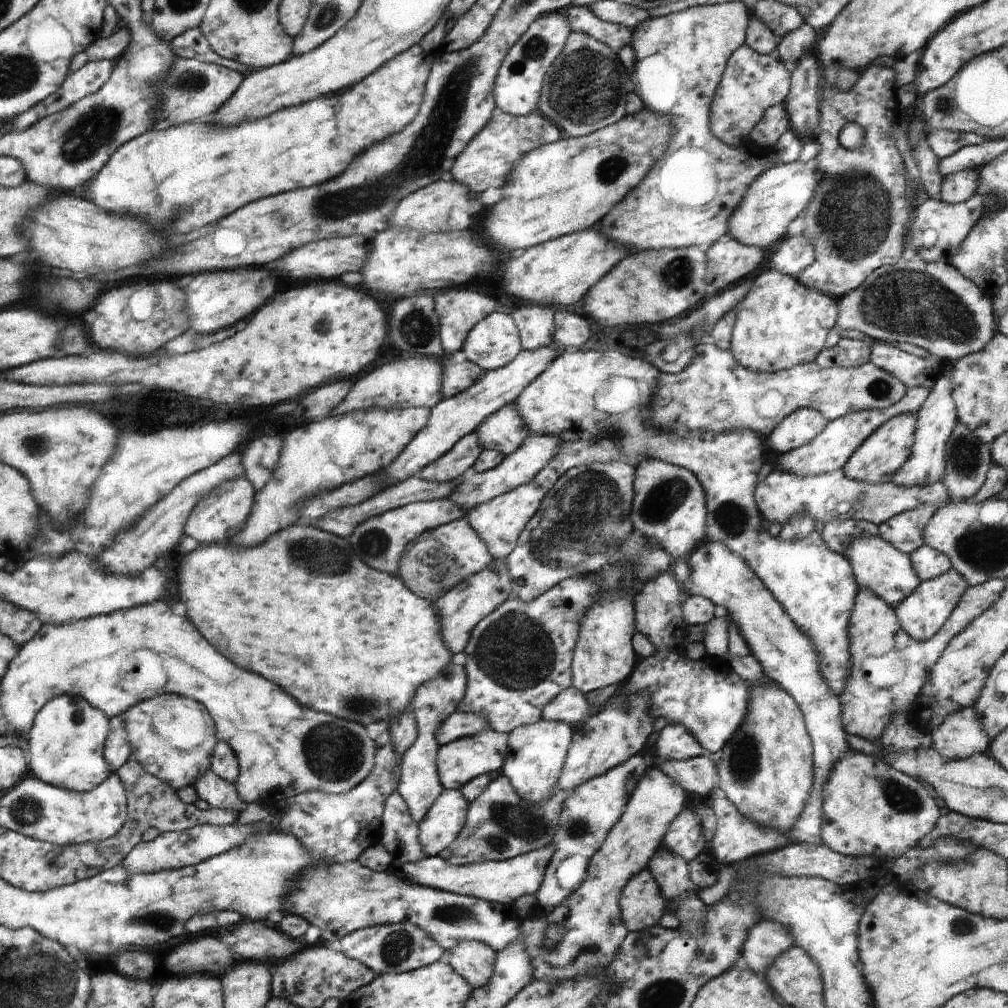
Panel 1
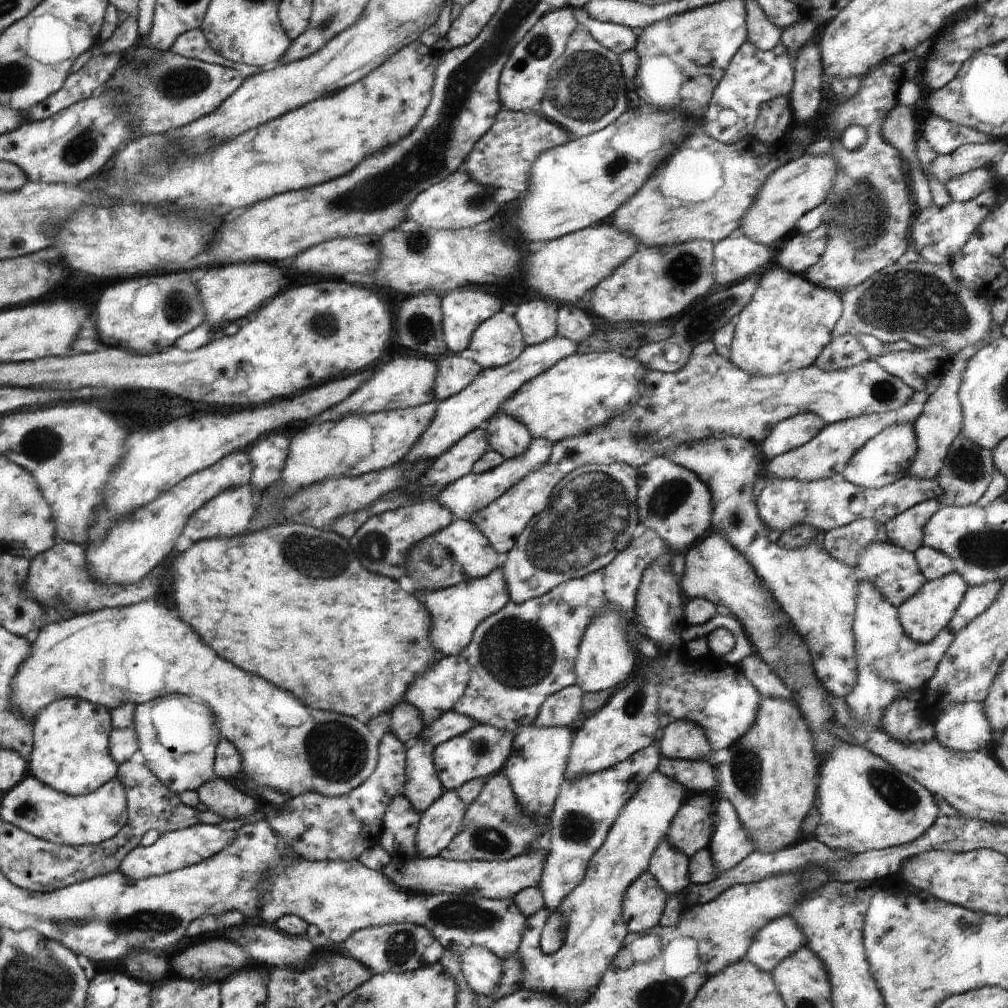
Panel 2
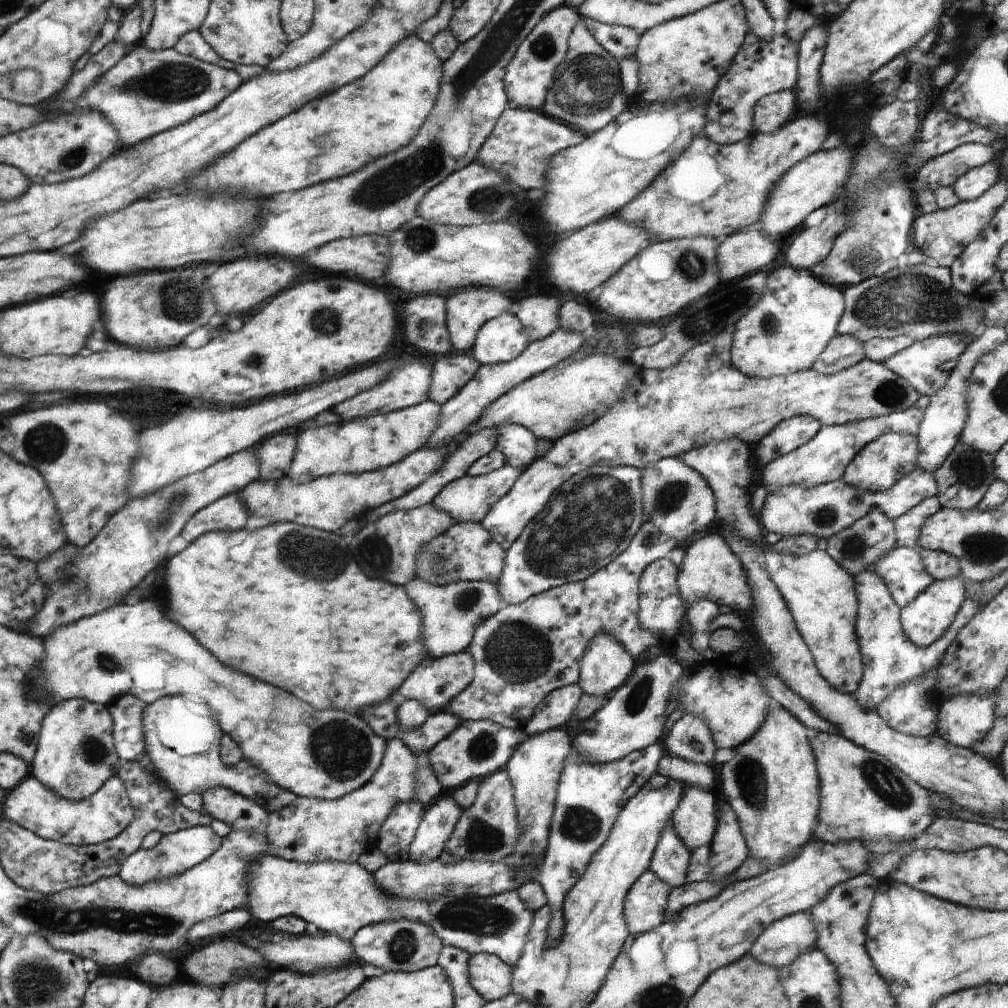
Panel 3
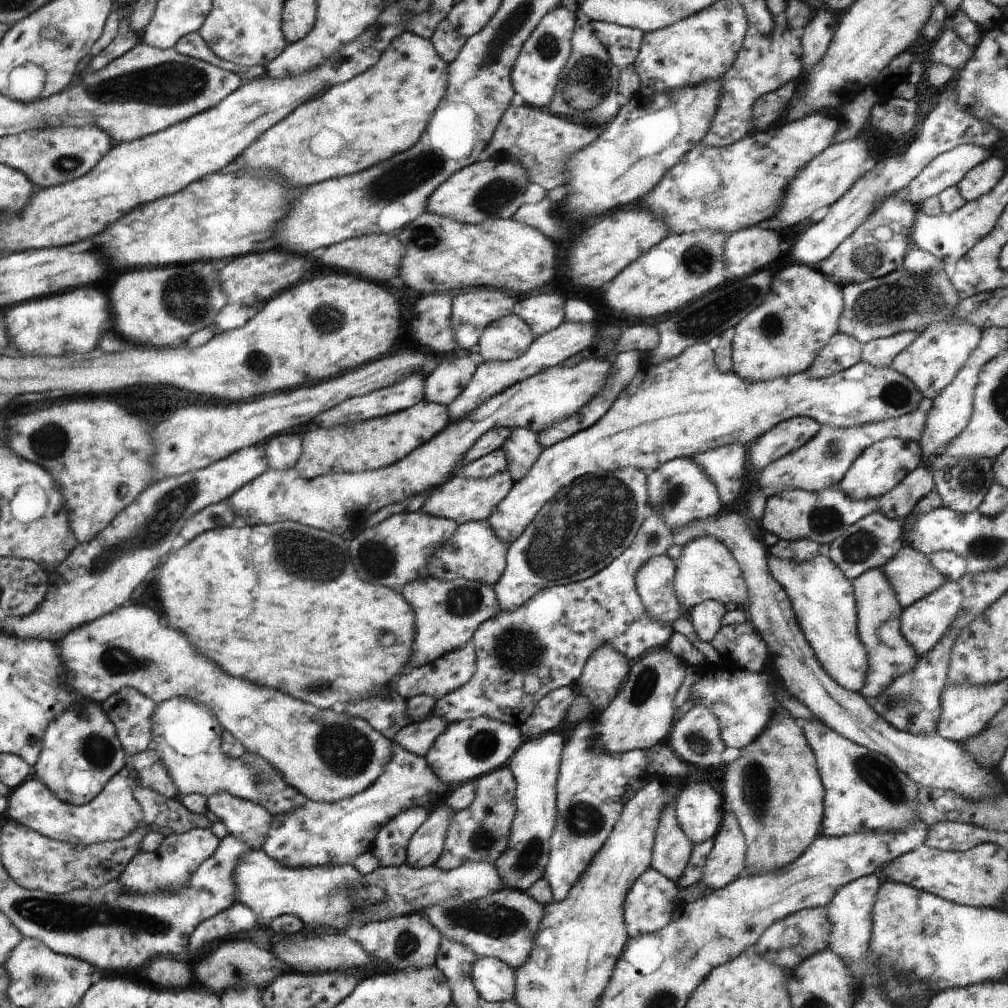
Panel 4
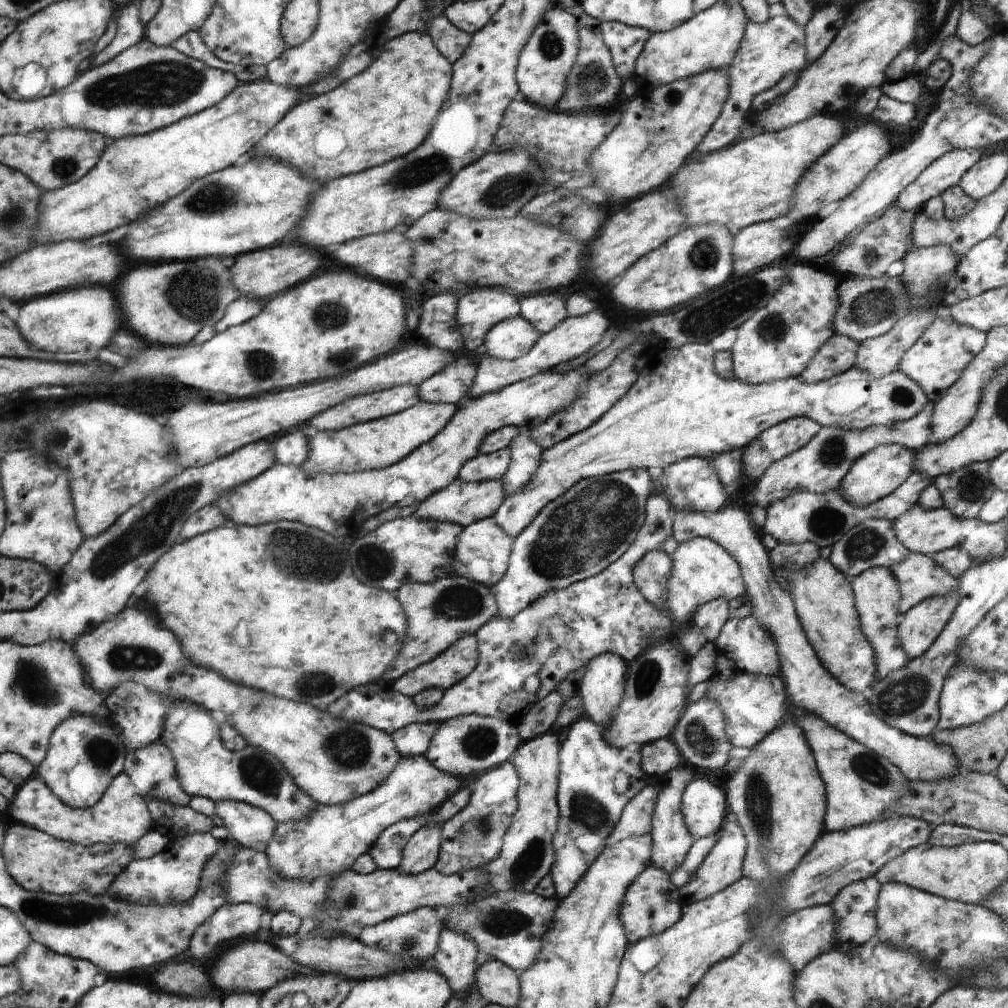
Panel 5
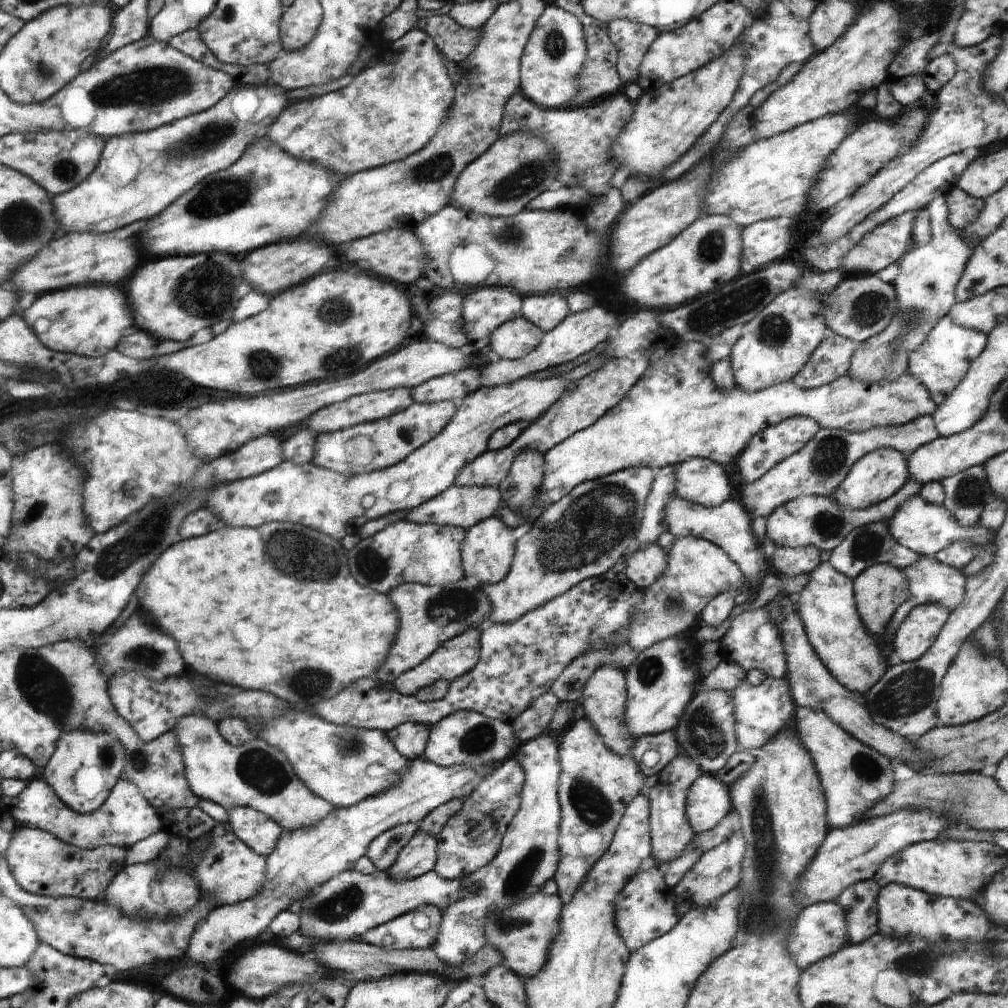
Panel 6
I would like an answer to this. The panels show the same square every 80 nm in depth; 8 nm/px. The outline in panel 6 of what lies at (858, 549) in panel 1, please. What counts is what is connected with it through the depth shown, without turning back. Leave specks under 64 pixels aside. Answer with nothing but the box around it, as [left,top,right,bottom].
[886,556,967,634]

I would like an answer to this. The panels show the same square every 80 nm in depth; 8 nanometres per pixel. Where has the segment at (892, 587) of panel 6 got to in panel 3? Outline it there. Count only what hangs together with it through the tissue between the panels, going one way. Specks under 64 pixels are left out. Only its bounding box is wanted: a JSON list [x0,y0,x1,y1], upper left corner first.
[851,569,981,711]

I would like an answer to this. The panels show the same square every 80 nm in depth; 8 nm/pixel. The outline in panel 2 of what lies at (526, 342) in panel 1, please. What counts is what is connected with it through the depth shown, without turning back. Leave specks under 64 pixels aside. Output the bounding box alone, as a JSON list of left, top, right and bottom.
[513,299,557,345]

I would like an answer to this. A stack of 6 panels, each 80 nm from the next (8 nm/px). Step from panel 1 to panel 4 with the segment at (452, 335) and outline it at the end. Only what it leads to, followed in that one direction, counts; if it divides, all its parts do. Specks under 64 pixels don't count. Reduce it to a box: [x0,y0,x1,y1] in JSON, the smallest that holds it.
[452,287,516,351]

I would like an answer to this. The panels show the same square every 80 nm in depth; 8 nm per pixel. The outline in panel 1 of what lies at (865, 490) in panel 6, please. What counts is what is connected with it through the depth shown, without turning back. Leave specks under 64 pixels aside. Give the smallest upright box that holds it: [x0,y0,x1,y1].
[843,413,917,485]

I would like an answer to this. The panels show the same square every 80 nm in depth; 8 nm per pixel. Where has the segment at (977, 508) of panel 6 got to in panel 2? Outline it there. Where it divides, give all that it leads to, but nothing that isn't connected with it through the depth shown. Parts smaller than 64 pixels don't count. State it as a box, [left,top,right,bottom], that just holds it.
[935,433,998,507]

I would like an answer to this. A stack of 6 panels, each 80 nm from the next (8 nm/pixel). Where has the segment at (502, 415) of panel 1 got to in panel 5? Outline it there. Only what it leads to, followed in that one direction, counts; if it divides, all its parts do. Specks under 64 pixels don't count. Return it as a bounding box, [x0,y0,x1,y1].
[504,430,543,495]

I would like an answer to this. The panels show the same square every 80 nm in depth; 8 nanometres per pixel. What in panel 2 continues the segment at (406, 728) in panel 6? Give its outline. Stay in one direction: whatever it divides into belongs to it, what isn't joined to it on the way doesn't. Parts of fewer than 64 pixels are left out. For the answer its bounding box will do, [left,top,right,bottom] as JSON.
[426,710,477,748]

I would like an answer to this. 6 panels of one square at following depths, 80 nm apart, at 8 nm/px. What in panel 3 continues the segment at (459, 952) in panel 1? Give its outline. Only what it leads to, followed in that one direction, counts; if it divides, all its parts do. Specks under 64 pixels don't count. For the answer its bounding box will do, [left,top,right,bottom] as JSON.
[469,953,512,1001]

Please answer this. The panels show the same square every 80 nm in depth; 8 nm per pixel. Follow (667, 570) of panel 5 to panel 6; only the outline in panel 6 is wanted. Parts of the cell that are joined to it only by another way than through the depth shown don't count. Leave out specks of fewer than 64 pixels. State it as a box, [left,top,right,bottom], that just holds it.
[625,543,667,590]

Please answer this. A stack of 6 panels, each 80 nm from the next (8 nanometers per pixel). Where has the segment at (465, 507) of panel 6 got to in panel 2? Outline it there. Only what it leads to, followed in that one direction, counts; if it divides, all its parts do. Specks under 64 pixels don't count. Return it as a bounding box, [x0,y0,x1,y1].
[436,437,553,521]

